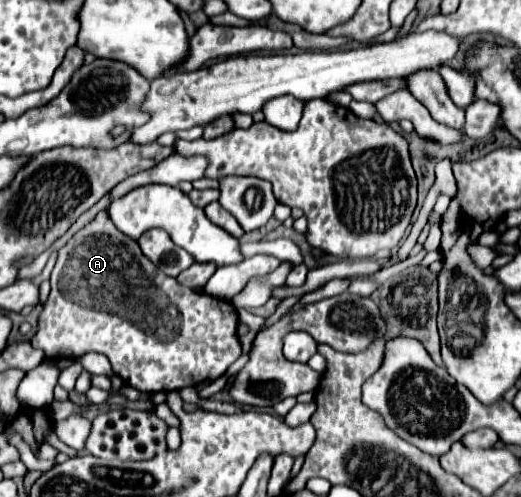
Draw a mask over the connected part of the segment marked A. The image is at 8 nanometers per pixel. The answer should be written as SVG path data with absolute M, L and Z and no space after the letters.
M105 214L105 218L97 218L97 222L93 222L93 226L85 226L81 228L77 234L73 234L71 240L67 240L67 244L59 250L57 256L57 264L51 272L51 294L47 304L43 306L43 312L39 316L39 330L37 334L31 338L33 348L43 350L47 358L79 358L81 354L87 352L101 352L109 358L113 372L123 378L123 382L127 386L137 388L139 392L145 394L153 394L153 392L173 392L173 390L181 390L185 386L199 386L203 382L207 382L209 378L219 378L239 356L241 356L241 344L237 338L237 310L231 302L221 300L221 298L213 298L209 294L199 294L195 290L189 290L181 284L175 282L175 278L169 278L161 272L153 272L153 264L141 254L141 248L137 242L133 242L131 238L125 238L125 234L121 234L113 222L109 222L109 216Z

